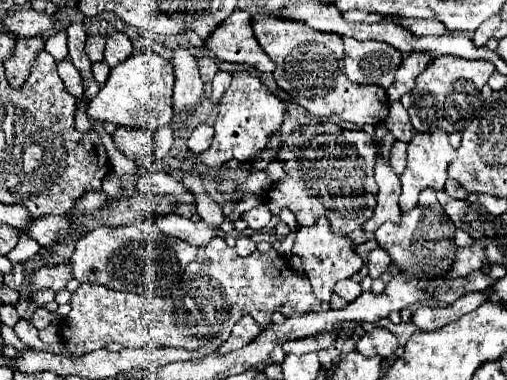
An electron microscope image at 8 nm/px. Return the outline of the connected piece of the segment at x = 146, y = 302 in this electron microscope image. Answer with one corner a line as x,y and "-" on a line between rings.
217,237
197,251
195,261
189,263
183,275
183,283
175,291
169,291
169,295
119,293
95,283
79,285
71,295
71,311
61,323
61,341
77,355
107,343
119,343
123,347
157,343
209,355
227,341
233,325
243,315
253,315
259,323
269,323
275,311
291,317
305,311
329,311
329,303
321,303
313,295
309,279
297,275
275,249
239,257
235,249
227,247
223,237

